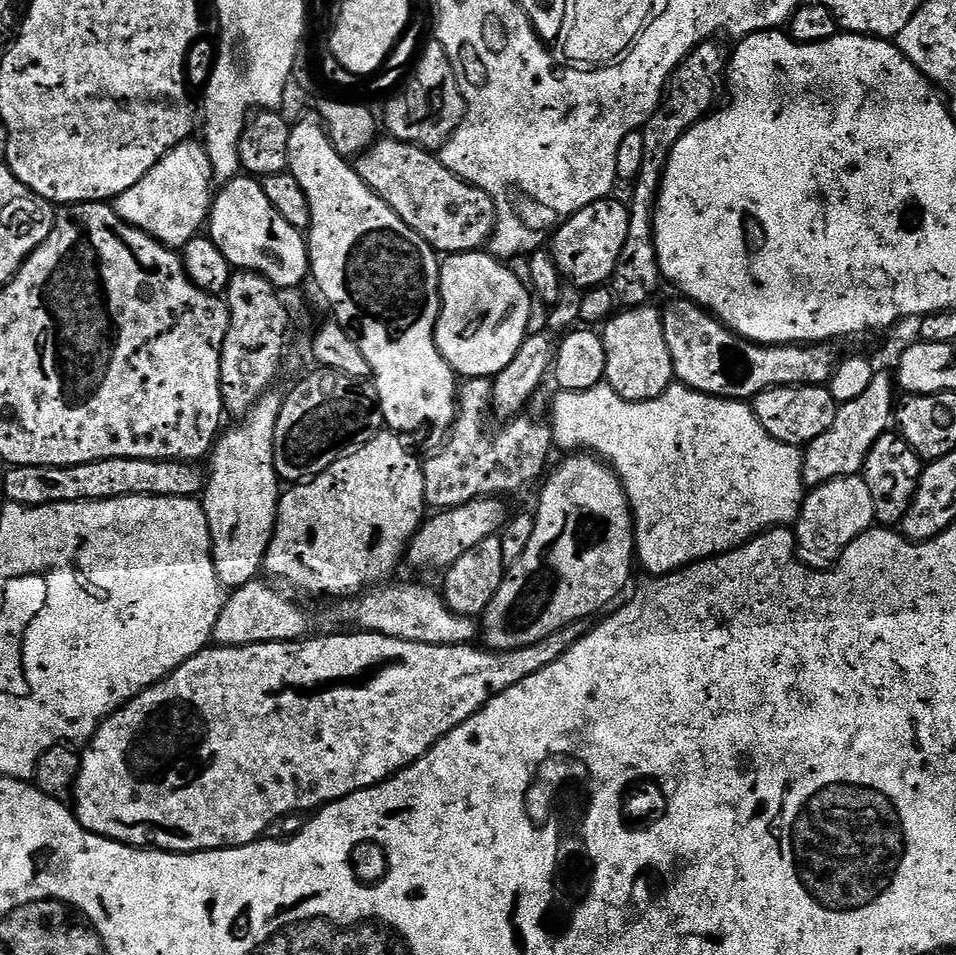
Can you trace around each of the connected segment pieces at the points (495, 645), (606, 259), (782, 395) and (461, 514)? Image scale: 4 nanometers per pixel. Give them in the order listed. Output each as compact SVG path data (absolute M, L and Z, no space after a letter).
M572 454L564 459L568 460L562 461L556 469L553 467L551 469L551 472L553 471L552 477L550 477L550 472L547 479L543 481L543 484L545 484L544 489L540 492L540 509L535 509L534 512L536 518L534 535L530 538L530 546L526 546L526 554L522 554L522 558L518 558L518 562L505 571L504 581L498 590L498 594L494 594L490 606L484 611L482 617L482 640L484 636L485 641L483 640L483 643L491 651L505 652L522 646L530 646L534 642L546 638L546 634L554 634L554 630L562 630L562 626L570 626L571 624L587 621L589 619L587 616L592 616L595 612L602 611L627 586L628 579L632 576L632 564L634 568L634 557L636 555L636 526L632 519L632 508L628 505L628 495L624 492L620 477L603 460L591 454Z
M605 198L578 210L565 224L551 233L552 245L550 251L554 262L558 266L560 275L567 278L576 288L587 290L607 285L612 279L614 270L618 266L618 258L622 254L622 246L626 246L626 230L630 230L628 204L617 198Z
M799 384L798 386L778 386L753 396L752 412L762 422L766 434L778 438L783 444L807 446L818 438L818 434L826 434L834 426L838 401L832 397L832 389L818 384Z
M485 498L429 515L406 549L407 563L416 568L448 569L462 558L462 554L466 554L466 550L474 550L478 542L497 535L503 529L510 519L510 512L504 509L504 504L505 501L500 498Z

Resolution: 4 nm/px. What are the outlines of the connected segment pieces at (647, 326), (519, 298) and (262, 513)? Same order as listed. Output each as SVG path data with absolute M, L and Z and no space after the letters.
M651 303L641 308L624 308L617 311L602 328L602 339L606 350L606 374L609 388L623 400L646 402L658 398L674 382L670 346L666 346L664 314Z
M487 251L479 252L458 252L449 255L440 266L440 317L436 323L436 345L442 354L442 358L446 358L446 362L450 367L464 378L494 378L504 369L510 362L510 358L514 358L514 354L518 354L518 346L522 346L522 342L530 335L530 327L528 323L532 320L532 300L534 304L534 296L530 291L529 285L523 279L520 280L511 272L507 263L501 262L497 257L489 254Z
M270 390L253 406L251 412L239 421L237 428L232 428L217 439L211 453L212 472L207 473L202 493L202 503L206 522L212 539L212 557L214 570L225 589L235 590L246 586L246 582L257 579L261 575L266 550L272 541L276 529L276 515L282 495L282 481L276 475L274 466L274 430L278 422L278 414L284 405L284 396Z

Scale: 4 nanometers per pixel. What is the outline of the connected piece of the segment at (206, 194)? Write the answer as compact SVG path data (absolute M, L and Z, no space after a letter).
M183 140L177 148L167 152L142 182L130 186L130 190L114 201L117 214L127 224L150 234L167 248L183 249L195 236L201 235L212 211L214 177L210 158L203 143L196 141L195 144L194 140Z

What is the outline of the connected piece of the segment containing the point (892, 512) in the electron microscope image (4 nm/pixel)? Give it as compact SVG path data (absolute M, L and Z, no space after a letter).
M886 431L880 435L878 442L874 442L864 463L862 475L866 486L870 486L870 498L874 498L874 514L877 525L903 525L912 501L916 499L921 471L920 455L905 442L899 431Z

